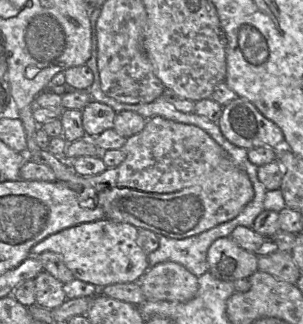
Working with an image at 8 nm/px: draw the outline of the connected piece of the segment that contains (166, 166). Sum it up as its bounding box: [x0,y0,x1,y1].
[25,116,254,239]

